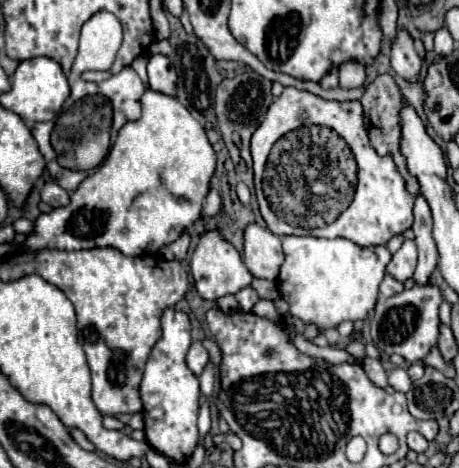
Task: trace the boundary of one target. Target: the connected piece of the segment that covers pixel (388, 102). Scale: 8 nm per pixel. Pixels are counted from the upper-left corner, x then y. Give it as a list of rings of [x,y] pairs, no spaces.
[[[378,76],[364,92],[364,96],[360,98],[362,106],[364,106],[364,128],[368,130],[368,136],[370,136],[370,142],[372,142],[372,148],[380,154],[380,156],[386,156],[386,154],[392,154],[394,160],[396,160],[396,166],[400,168],[400,172],[404,174],[406,182],[408,182],[408,190],[416,196],[420,186],[418,182],[408,174],[406,166],[404,166],[404,156],[400,154],[400,126],[398,126],[398,110],[402,106],[402,96],[398,92],[398,86],[396,82],[392,80],[392,76]]]

